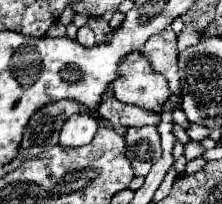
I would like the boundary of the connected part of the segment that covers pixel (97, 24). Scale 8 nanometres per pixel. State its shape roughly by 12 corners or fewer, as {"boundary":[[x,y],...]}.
{"boundary":[[89,18],[87,24],[97,36],[97,44],[111,34],[109,22],[103,18]]}

